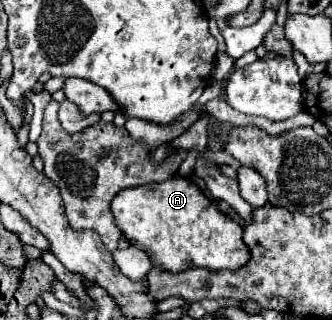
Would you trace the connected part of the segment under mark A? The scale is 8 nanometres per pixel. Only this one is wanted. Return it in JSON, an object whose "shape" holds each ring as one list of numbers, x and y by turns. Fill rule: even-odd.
{"shape":[[171,177,163,183,123,189,111,201,111,211,117,229,141,247,153,267,175,275,187,269,237,269,249,259,249,249,243,247,243,229,223,215,217,205,199,193,199,187,185,177]]}

